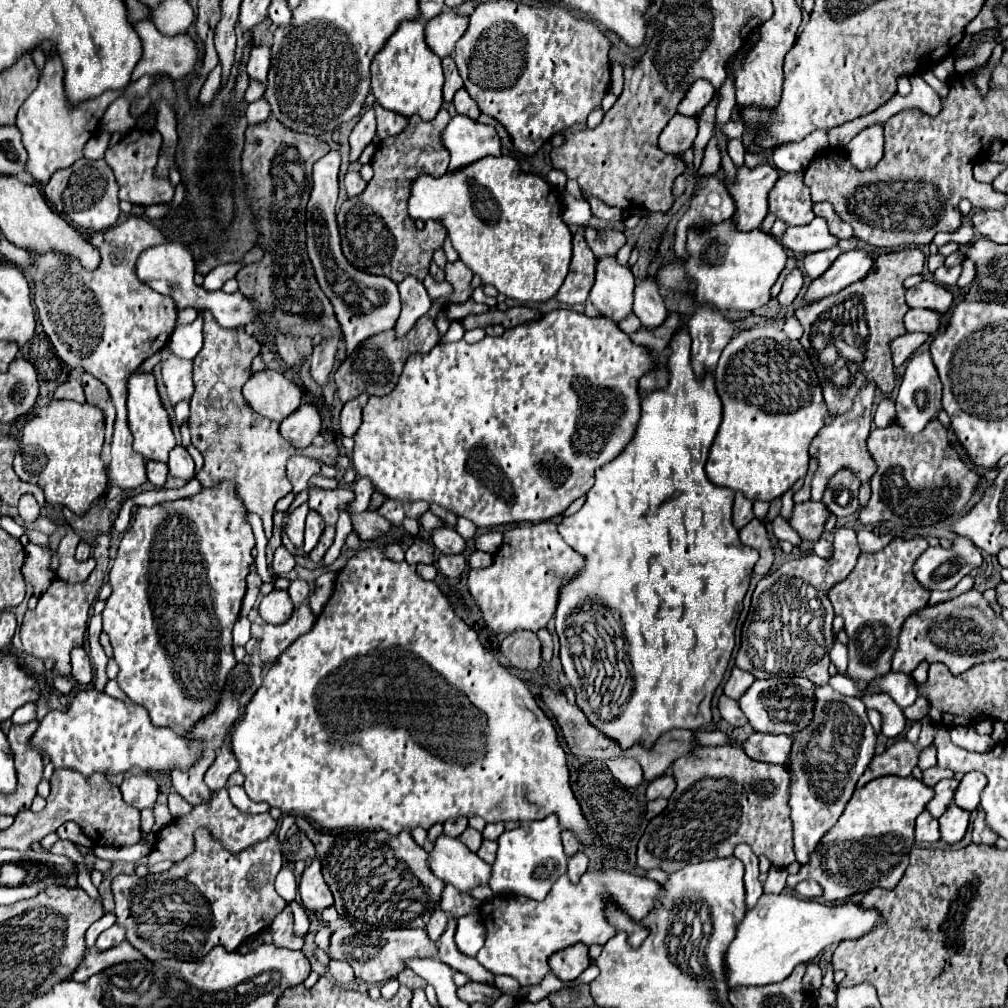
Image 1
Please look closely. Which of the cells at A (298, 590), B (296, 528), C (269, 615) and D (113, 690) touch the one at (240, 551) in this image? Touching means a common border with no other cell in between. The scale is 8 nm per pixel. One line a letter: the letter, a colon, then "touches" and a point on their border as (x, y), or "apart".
A: apart
B: apart
C: apart
D: touches (122, 689)

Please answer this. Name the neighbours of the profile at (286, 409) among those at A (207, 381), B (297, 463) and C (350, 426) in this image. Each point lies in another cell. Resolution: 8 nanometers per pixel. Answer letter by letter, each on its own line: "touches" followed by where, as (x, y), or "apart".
A: touches (252, 406)
B: apart
C: apart

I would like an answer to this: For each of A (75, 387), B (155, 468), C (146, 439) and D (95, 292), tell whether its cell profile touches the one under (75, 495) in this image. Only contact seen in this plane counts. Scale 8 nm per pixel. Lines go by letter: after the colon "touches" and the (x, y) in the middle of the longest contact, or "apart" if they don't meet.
A: touches (70, 399)
B: apart
C: apart
D: touches (107, 475)

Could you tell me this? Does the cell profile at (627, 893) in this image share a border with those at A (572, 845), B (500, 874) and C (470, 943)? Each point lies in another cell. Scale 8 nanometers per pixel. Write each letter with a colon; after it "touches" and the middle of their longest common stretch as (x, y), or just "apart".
A: apart
B: touches (532, 897)
C: touches (486, 933)

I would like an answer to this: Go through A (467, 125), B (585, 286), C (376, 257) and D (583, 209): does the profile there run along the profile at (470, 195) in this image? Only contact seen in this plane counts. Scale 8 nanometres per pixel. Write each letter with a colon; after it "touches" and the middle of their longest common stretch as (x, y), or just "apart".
A: touches (475, 161)
B: touches (568, 266)
C: touches (410, 188)
D: touches (562, 212)

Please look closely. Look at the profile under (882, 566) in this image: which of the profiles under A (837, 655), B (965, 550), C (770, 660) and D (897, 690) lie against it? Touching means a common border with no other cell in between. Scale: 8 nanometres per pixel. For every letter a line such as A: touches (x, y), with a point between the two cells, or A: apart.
A: touches (847, 659)
B: touches (914, 574)
C: touches (837, 583)
D: touches (878, 676)

